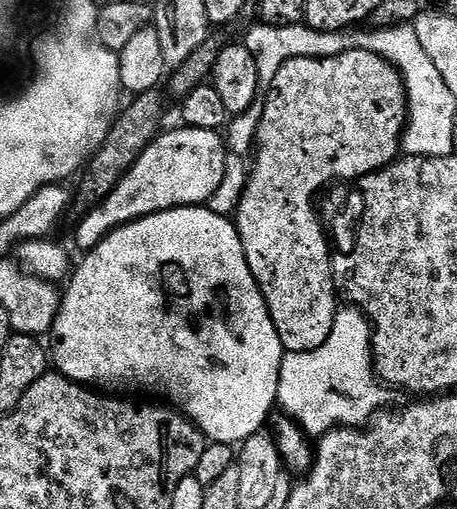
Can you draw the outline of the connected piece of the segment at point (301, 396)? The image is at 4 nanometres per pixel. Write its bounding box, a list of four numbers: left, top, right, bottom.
[277,305,387,437]

